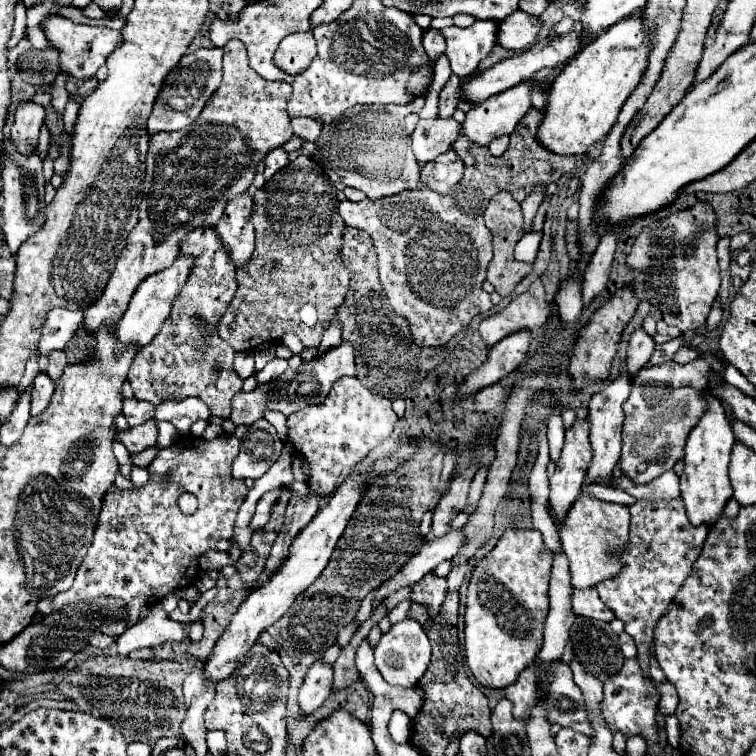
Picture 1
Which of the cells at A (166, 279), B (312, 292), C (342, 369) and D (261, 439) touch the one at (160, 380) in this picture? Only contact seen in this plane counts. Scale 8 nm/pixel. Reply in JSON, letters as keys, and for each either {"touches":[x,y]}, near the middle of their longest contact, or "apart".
{"A":{"touches":[174,299]},"B":{"touches":[224,313]},"C":{"touches":[230,402]},"D":"apart"}

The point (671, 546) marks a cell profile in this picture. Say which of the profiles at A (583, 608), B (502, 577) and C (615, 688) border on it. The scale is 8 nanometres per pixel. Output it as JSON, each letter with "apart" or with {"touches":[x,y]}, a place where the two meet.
{"A":{"touches":[604,601]},"B":"apart","C":{"touches":[640,667]}}

